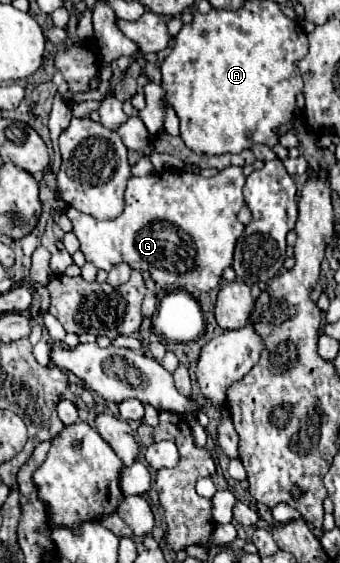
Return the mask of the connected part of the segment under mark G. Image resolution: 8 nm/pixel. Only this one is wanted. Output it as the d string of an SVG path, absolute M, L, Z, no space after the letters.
M226 167L214 177L202 177L188 171L164 171L150 173L144 177L130 177L126 187L126 205L120 217L110 221L98 221L90 215L84 215L70 207L66 215L74 225L74 235L80 241L80 249L88 261L98 269L110 271L120 263L128 263L132 269L148 271L150 277L164 289L186 289L188 293L210 291L222 281L222 271L232 265L232 253L238 237L244 231L244 225L238 223L236 215L244 205L242 187L246 175L242 167Z

